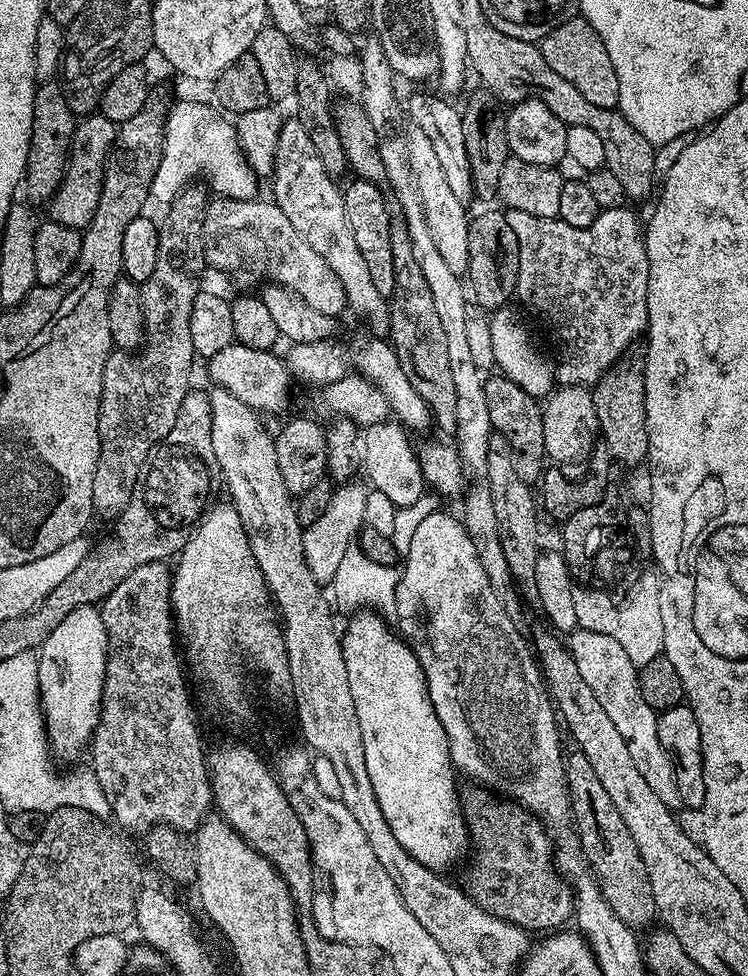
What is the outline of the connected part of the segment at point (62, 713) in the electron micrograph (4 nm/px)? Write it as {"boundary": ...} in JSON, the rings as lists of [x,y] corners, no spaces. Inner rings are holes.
{"boundary":[[[87,604],[66,614],[66,618],[55,628],[54,634],[50,634],[50,638],[46,638],[44,645],[38,649],[38,659],[40,707],[44,714],[44,726],[51,751],[64,760],[76,760],[80,751],[83,748],[85,751],[91,745],[100,721],[100,699],[104,693],[104,675],[108,661],[108,635],[99,607]]]}

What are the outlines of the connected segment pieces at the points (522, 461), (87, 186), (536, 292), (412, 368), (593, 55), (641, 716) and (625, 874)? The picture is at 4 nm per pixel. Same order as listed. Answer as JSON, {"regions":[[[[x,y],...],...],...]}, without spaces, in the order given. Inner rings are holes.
{"regions":[[[[503,374],[489,375],[484,380],[484,390],[492,427],[499,435],[506,438],[508,448],[512,452],[514,474],[518,474],[518,478],[522,478],[522,482],[535,485],[541,479],[546,468],[543,414],[537,397],[526,394],[526,390],[522,390],[522,386],[518,386]]],[[[99,114],[83,117],[77,123],[72,135],[72,147],[68,153],[68,169],[64,171],[64,180],[47,205],[47,215],[59,224],[83,230],[94,218],[94,210],[98,210],[98,198],[104,185],[104,164],[108,161],[108,154],[116,140],[117,127],[113,120]]],[[[628,206],[605,208],[600,216],[588,228],[570,226],[565,220],[538,218],[534,214],[526,214],[522,210],[508,208],[506,212],[510,227],[514,229],[514,238],[518,238],[518,278],[514,281],[516,296],[528,308],[541,312],[548,319],[554,335],[560,339],[560,357],[554,360],[554,376],[561,385],[595,386],[610,369],[621,363],[620,355],[635,342],[641,339],[642,333],[648,326],[648,255],[644,249],[642,224],[636,221],[634,213]]],[[[403,223],[392,224],[392,250],[394,290],[390,297],[390,321],[392,320],[390,343],[395,349],[402,370],[406,372],[414,390],[421,395],[422,401],[434,417],[435,427],[440,427],[448,434],[455,433],[458,422],[457,395],[453,375],[450,374],[446,335],[442,330],[441,319],[437,315],[437,307],[434,306],[429,283],[422,274],[419,260],[414,258],[411,240]]],[[[577,14],[571,20],[562,22],[550,35],[539,41],[538,47],[542,58],[551,68],[555,68],[582,98],[594,102],[594,106],[603,108],[616,108],[619,105],[618,98],[618,74],[614,74],[614,62],[610,62],[610,54],[606,54],[606,46],[602,46],[602,38],[585,20],[583,15]]],[[[577,630],[567,637],[566,643],[574,662],[578,662],[578,670],[586,686],[594,690],[594,698],[602,702],[603,709],[614,722],[615,728],[622,734],[622,739],[626,742],[626,747],[630,750],[639,773],[646,778],[651,789],[658,794],[668,808],[679,809],[681,803],[678,782],[674,778],[674,766],[662,742],[658,742],[658,726],[656,725],[658,712],[657,709],[648,705],[646,698],[642,698],[636,664],[630,660],[626,651],[622,650],[622,646],[606,634]]],[[[579,750],[567,753],[564,761],[564,782],[568,786],[570,816],[574,821],[575,834],[580,840],[580,851],[584,853],[596,885],[602,890],[602,896],[623,924],[633,930],[644,927],[647,929],[647,924],[651,920],[655,921],[657,915],[654,890],[650,886],[642,854],[638,854],[638,846],[630,829],[626,827],[626,822],[622,822],[622,814],[614,806],[610,795],[606,794],[606,789],[598,774],[594,774],[594,766],[590,766],[586,754]]]]}

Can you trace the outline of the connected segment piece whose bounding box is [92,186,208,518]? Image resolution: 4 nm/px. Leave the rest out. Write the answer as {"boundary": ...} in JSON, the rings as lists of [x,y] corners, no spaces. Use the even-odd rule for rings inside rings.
{"boundary":[[[189,186],[180,192],[175,200],[167,205],[164,221],[159,221],[160,245],[158,246],[158,262],[154,262],[154,274],[143,281],[140,293],[144,307],[144,342],[135,354],[124,350],[113,351],[106,362],[104,381],[102,382],[102,398],[98,414],[98,434],[100,435],[100,453],[98,466],[94,470],[94,498],[92,507],[95,515],[120,517],[126,510],[130,498],[134,494],[134,486],[138,482],[138,474],[151,454],[153,448],[170,434],[174,422],[178,418],[178,406],[182,406],[182,398],[190,391],[188,384],[192,380],[192,360],[196,351],[192,345],[190,334],[190,314],[194,306],[194,298],[202,290],[200,275],[206,269],[204,250],[206,237],[204,234],[204,217],[208,204],[208,196],[197,186]]]}

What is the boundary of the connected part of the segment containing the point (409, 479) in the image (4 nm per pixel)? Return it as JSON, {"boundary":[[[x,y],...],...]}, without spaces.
{"boundary":[[[387,420],[367,425],[360,440],[362,468],[363,471],[365,468],[369,480],[373,483],[373,489],[385,494],[400,510],[415,507],[426,492],[424,475],[420,463],[417,462],[415,447],[410,444],[407,435],[409,436],[409,433],[402,424]]]}

